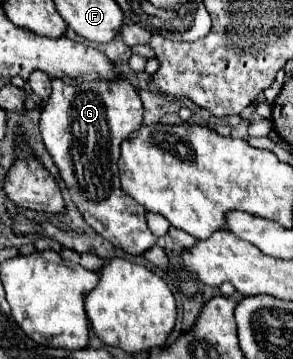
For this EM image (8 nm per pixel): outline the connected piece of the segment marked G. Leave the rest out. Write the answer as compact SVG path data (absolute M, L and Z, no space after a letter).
M52 79L52 93L46 99L40 115L40 133L42 141L52 155L66 187L70 189L72 201L82 213L84 221L104 239L108 239L114 247L124 249L126 253L140 255L156 245L156 237L150 233L146 225L146 209L138 205L132 197L122 193L118 179L118 157L120 143L142 125L142 101L138 91L126 81L82 81L82 83L64 83L62 79Z

